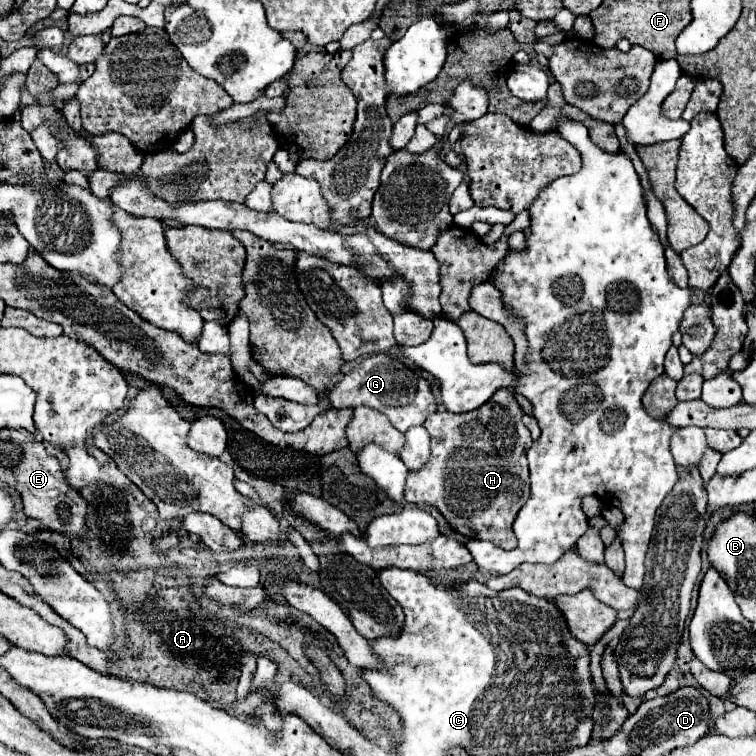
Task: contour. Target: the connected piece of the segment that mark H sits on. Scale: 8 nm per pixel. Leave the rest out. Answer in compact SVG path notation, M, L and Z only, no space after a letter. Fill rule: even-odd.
M500 388L486 404L472 412L452 414L436 412L426 422L424 428L430 434L432 456L428 464L418 472L408 472L406 498L416 504L436 506L438 512L448 520L448 524L464 534L466 538L478 538L494 542L504 550L516 548L516 536L512 532L512 522L518 510L524 506L530 494L530 476L526 460L526 442L532 442L530 430L522 422L522 408L510 390Z

